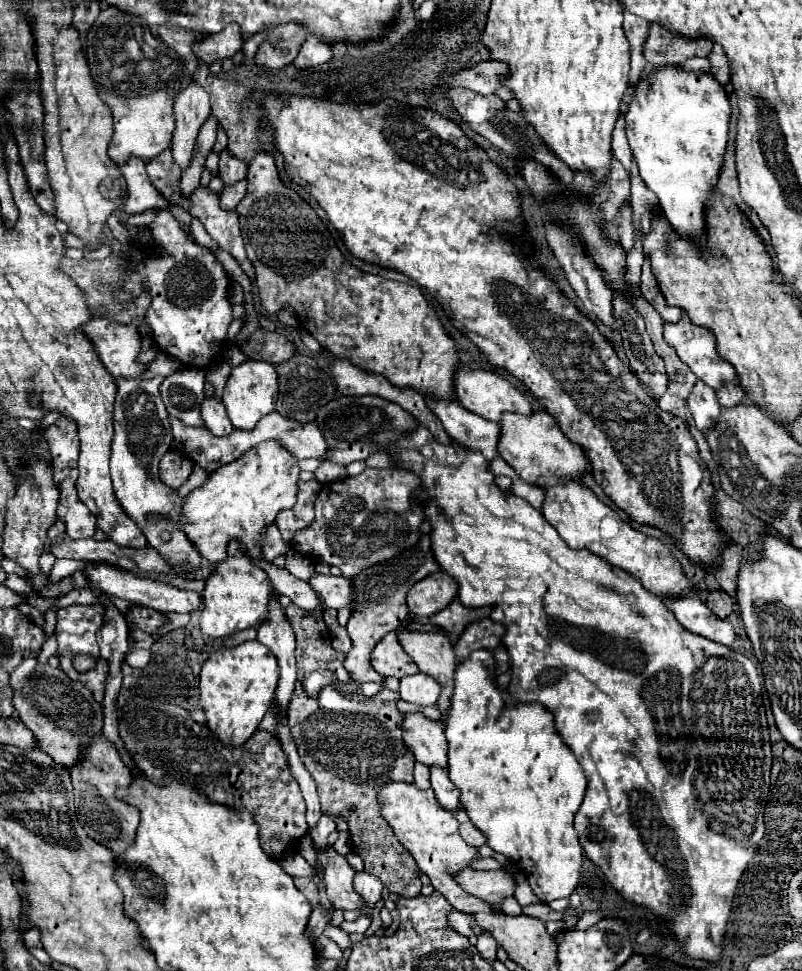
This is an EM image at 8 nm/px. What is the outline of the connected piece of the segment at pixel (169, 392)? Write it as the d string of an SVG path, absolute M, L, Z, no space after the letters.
M187 368L163 380L161 384L161 400L167 406L169 416L181 420L185 426L203 428L205 422L201 418L203 404L203 386L205 386L205 370Z

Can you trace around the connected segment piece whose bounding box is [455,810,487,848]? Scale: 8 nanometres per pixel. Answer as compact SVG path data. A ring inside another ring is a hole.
M465 810L457 812L457 816L455 816L455 818L461 822L461 836L465 838L465 842L467 842L467 844L471 844L471 846L475 846L475 848L481 848L483 844L487 844L485 834L483 834L483 832L479 832L479 830L471 824L471 820L469 820L469 816L467 816L467 812L465 812Z

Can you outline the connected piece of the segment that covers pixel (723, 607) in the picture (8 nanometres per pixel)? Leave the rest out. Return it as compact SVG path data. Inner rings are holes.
M721 590L711 592L711 596L707 598L707 606L715 612L715 616L719 618L727 618L733 612L733 598Z

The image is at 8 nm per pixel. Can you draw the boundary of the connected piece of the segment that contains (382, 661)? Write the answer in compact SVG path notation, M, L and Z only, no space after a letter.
M391 632L389 636L385 636L371 652L371 666L375 668L375 672L379 672L381 676L389 678L405 678L411 674L417 674L419 668L417 664L405 654L405 650L397 644L397 636L395 632Z

